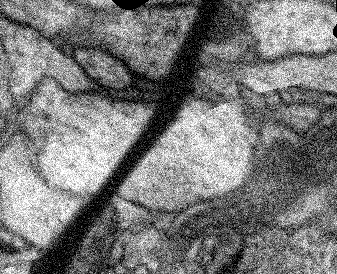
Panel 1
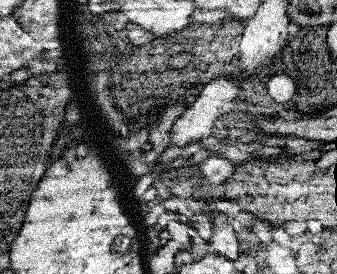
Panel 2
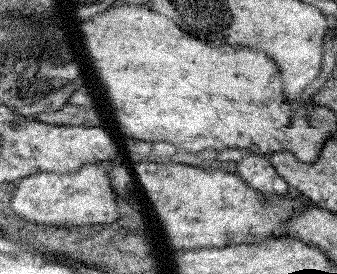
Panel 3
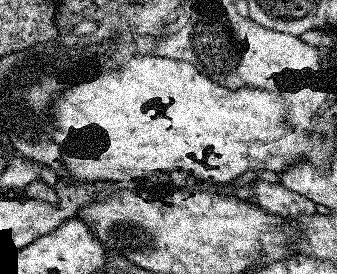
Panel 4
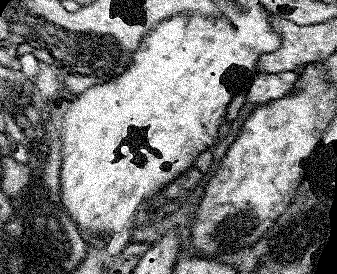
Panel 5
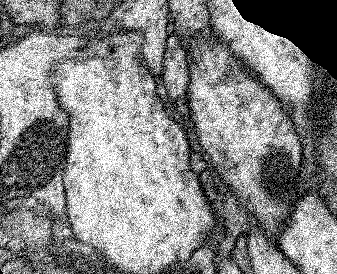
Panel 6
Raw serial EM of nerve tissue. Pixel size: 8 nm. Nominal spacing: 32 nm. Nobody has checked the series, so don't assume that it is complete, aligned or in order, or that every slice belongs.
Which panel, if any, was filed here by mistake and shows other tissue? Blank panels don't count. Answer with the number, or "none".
2

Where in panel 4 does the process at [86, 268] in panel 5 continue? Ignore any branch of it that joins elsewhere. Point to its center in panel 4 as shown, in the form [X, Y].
[20, 172]

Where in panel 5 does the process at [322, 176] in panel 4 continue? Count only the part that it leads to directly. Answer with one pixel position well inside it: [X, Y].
[312, 44]

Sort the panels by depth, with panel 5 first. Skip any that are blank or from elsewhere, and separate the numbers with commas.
5, 3, 1, 6, 4

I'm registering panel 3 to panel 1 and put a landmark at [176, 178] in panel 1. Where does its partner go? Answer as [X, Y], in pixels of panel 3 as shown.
[114, 39]

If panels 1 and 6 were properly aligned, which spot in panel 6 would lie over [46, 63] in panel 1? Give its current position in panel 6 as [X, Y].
[153, 22]

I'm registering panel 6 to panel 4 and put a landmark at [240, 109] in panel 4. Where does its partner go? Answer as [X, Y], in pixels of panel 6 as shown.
[84, 102]

